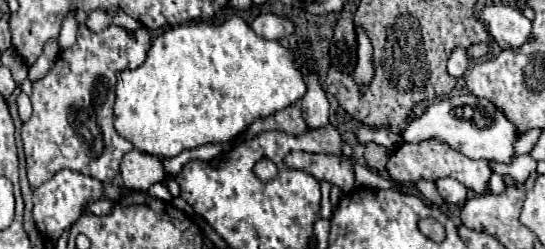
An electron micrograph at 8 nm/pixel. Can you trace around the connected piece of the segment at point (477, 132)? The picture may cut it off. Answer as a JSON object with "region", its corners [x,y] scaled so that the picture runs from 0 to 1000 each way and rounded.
{"region":[[[866,373],[818,390],[789,422],[774,462],[767,462],[749,518],[738,534],[745,574],[771,574],[778,558],[800,558],[822,574],[829,598],[851,614],[862,639],[892,639],[914,655],[939,655],[943,574],[950,566],[947,502],[895,398],[881,398]]]}

